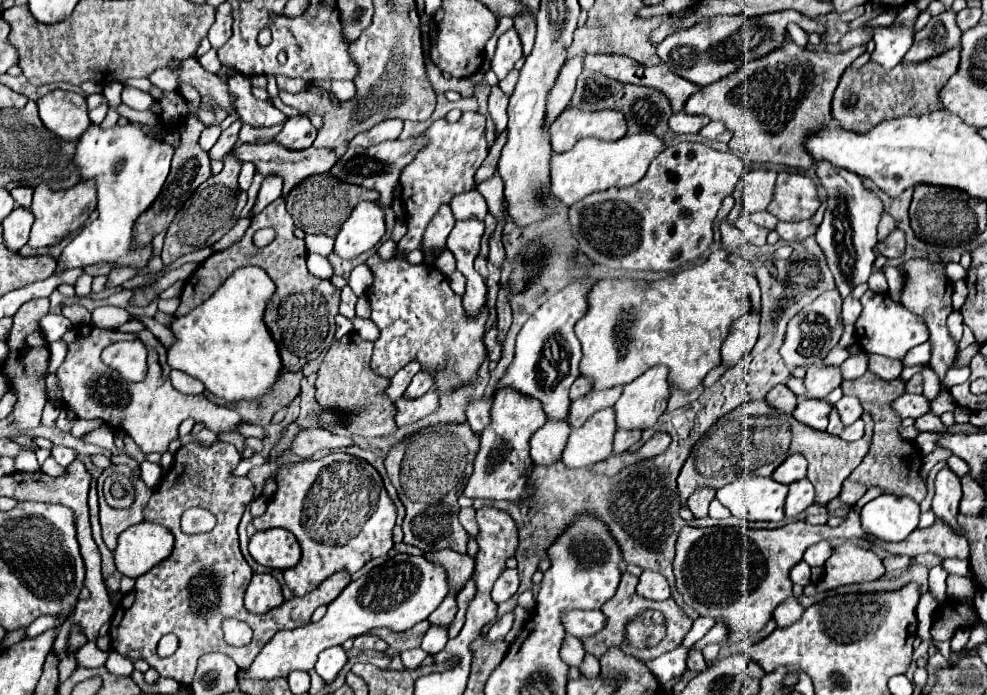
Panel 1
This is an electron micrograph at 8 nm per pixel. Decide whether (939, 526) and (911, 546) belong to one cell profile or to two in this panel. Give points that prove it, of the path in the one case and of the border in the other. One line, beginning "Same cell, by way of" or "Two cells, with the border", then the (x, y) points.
Same cell, by way of (915, 545)

